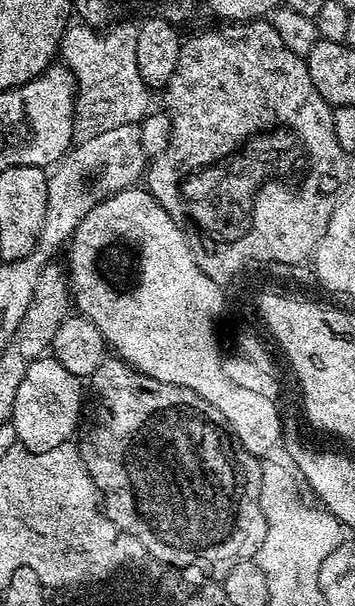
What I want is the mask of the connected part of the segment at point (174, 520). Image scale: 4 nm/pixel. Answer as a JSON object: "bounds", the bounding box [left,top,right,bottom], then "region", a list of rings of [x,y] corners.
{"bounds":[78,357,268,569],"region":[[[119,357],[105,358],[91,375],[90,383],[92,388],[89,391],[87,388],[86,391],[86,418],[78,431],[78,446],[82,461],[102,500],[102,510],[110,521],[114,521],[118,530],[132,536],[148,555],[164,563],[227,569],[243,559],[255,560],[260,554],[260,547],[266,541],[268,532],[268,522],[260,508],[258,459],[257,456],[237,446],[225,426],[224,416],[218,413],[218,409],[214,409],[214,405],[210,405],[205,399],[198,397],[198,393],[186,389],[183,385],[163,383],[154,377],[144,375]]]}

